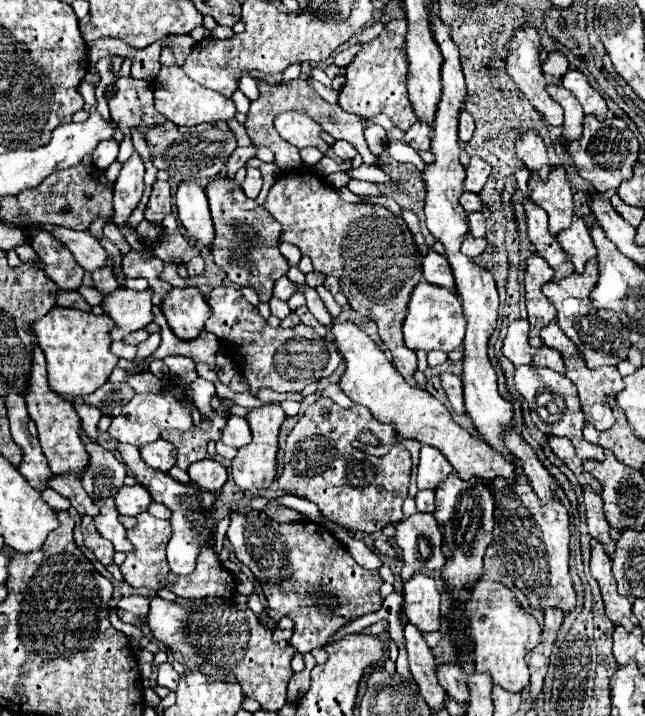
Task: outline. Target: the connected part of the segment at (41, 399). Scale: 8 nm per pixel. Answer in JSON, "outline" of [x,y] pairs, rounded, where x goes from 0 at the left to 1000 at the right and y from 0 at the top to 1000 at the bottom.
{"outline":[[[53,475],[53,503],[50,503],[47,534],[43,534],[43,542],[37,547],[37,556],[40,556],[47,584],[56,589],[62,623],[68,628],[68,637],[74,640],[74,648],[78,648],[78,656],[84,659],[84,665],[99,665],[99,659],[102,662],[109,659],[109,662],[124,668],[130,654],[136,651],[136,631],[133,631],[130,617],[124,612],[124,581],[115,573],[112,561],[84,553],[84,547],[74,542],[71,503],[68,503],[68,494],[65,494],[56,475]]]}

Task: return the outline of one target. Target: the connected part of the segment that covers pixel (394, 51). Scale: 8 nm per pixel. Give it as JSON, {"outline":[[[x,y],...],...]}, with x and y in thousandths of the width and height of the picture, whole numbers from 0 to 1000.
{"outline":[[[605,28],[589,50],[561,61],[552,84],[536,95],[536,117],[527,126],[524,148],[536,156],[555,159],[558,165],[598,159],[614,179],[629,184],[645,170],[645,159],[639,156],[639,145],[629,131],[629,103],[629,28]]]}

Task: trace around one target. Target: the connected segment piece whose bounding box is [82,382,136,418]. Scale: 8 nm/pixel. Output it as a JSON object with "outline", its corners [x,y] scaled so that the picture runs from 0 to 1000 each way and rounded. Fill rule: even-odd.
{"outline":[[[164,534],[158,542],[152,542],[152,547],[136,550],[127,556],[130,564],[136,567],[149,567],[161,581],[183,581],[189,575],[189,567],[198,564],[198,559],[205,559],[211,547],[195,536],[174,536]]]}

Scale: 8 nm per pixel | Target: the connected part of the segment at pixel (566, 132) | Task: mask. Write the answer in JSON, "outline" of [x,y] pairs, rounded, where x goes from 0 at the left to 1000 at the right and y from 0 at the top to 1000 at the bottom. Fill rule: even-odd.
{"outline":[[[853,117],[847,120],[847,128],[853,131],[853,137],[859,137],[871,151],[874,151],[874,176],[871,176],[871,193],[878,198],[887,198],[893,193],[899,193],[902,184],[902,168],[905,168],[905,156],[902,156],[902,145],[893,140],[893,134],[887,128],[881,128],[871,117]]]}

